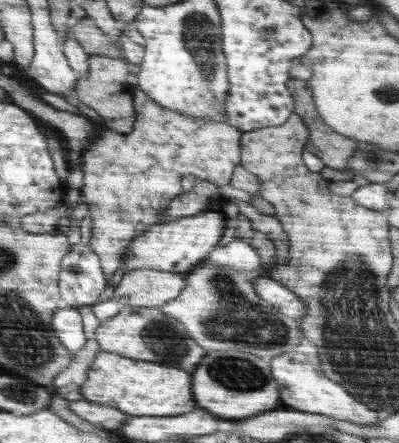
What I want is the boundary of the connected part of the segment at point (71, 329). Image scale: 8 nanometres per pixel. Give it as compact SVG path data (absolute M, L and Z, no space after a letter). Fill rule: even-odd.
M64 306L56 310L52 316L52 325L60 343L73 356L86 343L81 313L76 307Z

